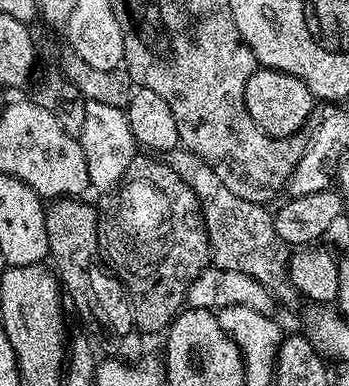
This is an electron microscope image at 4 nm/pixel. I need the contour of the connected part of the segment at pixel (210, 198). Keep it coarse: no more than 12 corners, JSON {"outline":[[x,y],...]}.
{"outline":[[199,156],[172,170],[195,192],[211,262],[295,297],[290,251],[262,203],[235,196]]}

